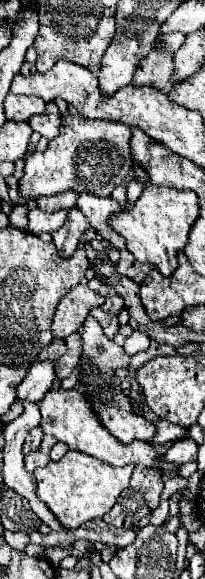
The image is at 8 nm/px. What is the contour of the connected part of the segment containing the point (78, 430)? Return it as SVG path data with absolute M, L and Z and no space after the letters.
M52 389L48 391L48 395L40 401L40 413L42 413L42 421L40 427L44 433L54 435L58 441L64 441L70 449L78 449L86 455L92 455L104 463L110 465L128 465L128 463L136 463L136 465L144 465L148 469L154 469L162 475L168 475L172 471L178 469L176 463L164 463L162 457L154 451L154 447L150 443L144 441L134 441L130 445L124 445L120 441L116 441L108 431L104 431L104 427L100 427L100 421L96 419L96 415L92 415L92 411L88 411L88 405L84 403L84 397L76 391L76 389Z

